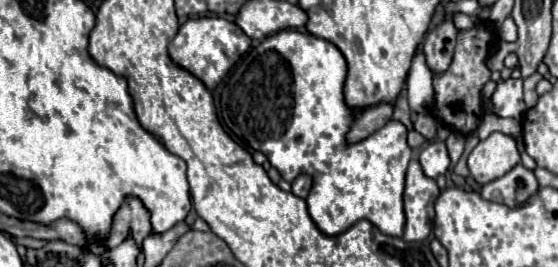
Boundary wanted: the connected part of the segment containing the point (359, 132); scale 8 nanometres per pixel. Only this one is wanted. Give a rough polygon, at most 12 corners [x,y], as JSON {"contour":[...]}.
{"contour":[[382,103],[352,123],[346,143],[364,141],[384,127],[392,105]]}

